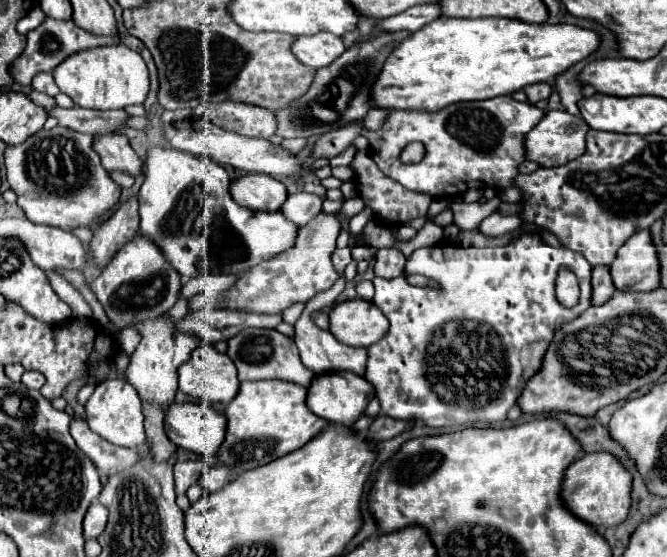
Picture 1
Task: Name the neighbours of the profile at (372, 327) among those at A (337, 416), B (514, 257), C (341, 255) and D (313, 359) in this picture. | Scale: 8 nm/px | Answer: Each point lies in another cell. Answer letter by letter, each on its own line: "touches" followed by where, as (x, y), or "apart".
A: apart
B: touches (387, 320)
C: apart
D: touches (344, 342)

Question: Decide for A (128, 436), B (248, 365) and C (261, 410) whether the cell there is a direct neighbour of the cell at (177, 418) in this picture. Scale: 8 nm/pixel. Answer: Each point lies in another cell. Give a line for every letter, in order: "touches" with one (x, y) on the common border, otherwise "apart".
A: apart
B: apart
C: touches (225, 434)

